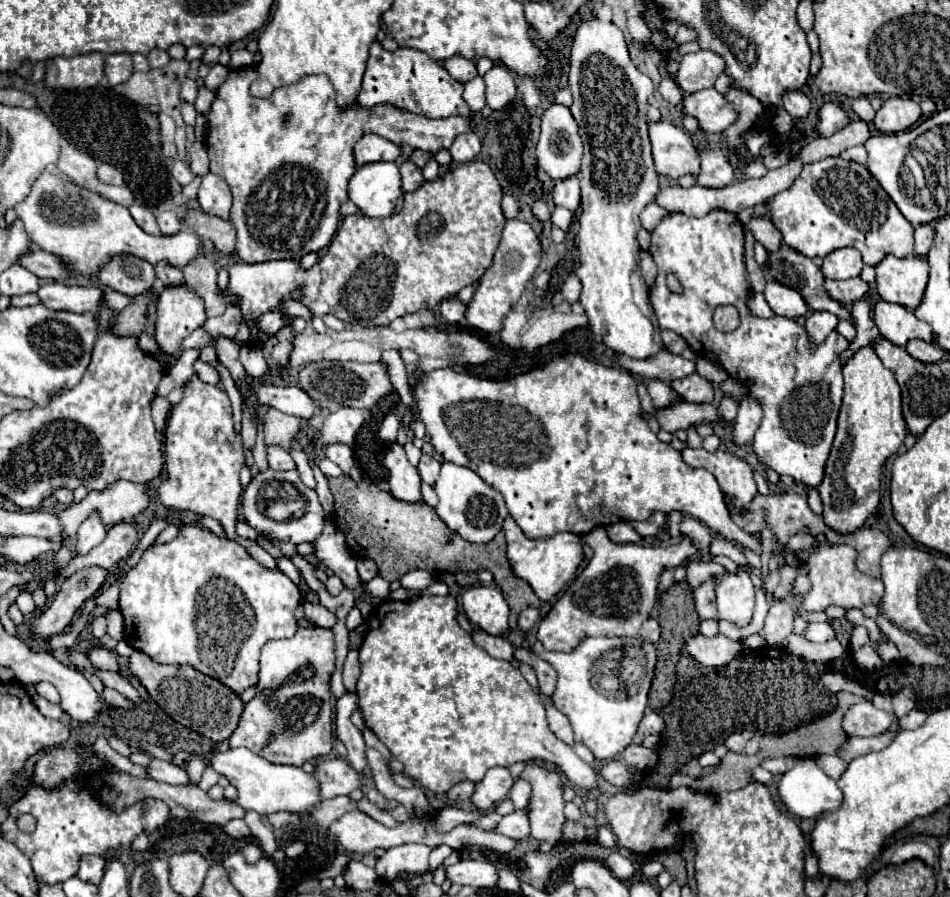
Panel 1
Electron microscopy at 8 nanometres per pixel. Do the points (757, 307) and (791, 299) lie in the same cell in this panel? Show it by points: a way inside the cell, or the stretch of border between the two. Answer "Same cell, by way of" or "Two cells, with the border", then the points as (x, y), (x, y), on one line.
Two cells, with the border (763, 293), (766, 303), (769, 304), (771, 310), (773, 310), (773, 312), (776, 314), (776, 317)

